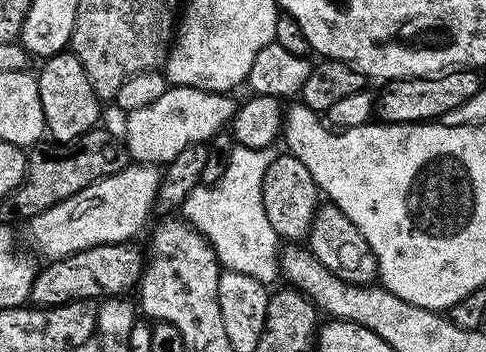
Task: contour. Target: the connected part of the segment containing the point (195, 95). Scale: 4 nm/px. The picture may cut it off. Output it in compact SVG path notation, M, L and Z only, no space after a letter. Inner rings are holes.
M166 87L165 92L160 98L155 98L155 102L150 102L148 106L139 106L139 110L135 110L134 112L128 113L124 117L125 119L125 140L123 136L123 144L124 147L127 149L129 147L129 152L134 161L138 164L156 164L158 166L166 166L167 164L171 163L172 159L175 158L177 154L183 152L183 150L187 150L189 147L193 146L194 144L204 144L206 142L211 141L213 135L216 134L217 131L220 130L221 127L228 125L230 121L232 121L234 112L237 111L238 101L236 99L232 100L232 95L223 93L223 92L208 92L207 90L201 89L193 89L193 88L183 88L183 87Z

